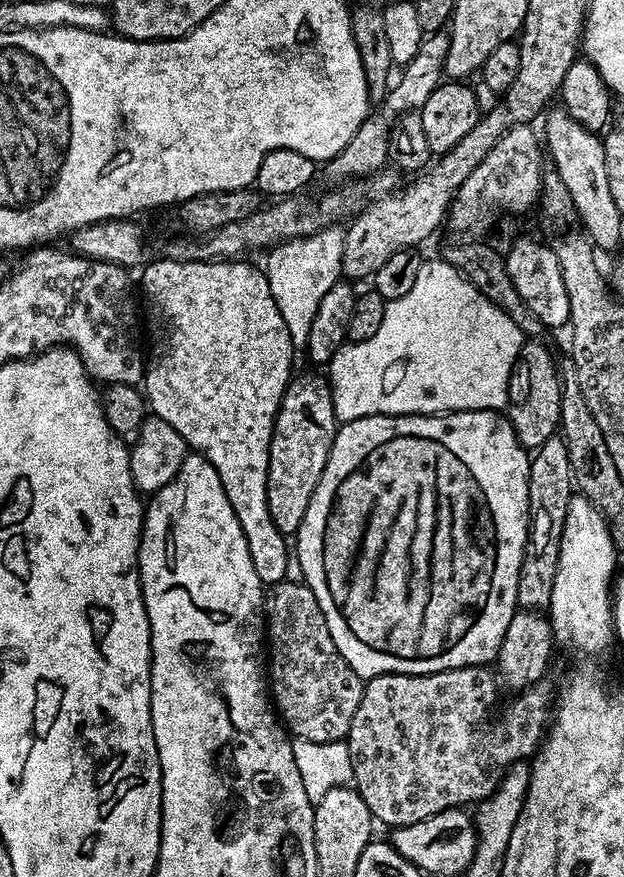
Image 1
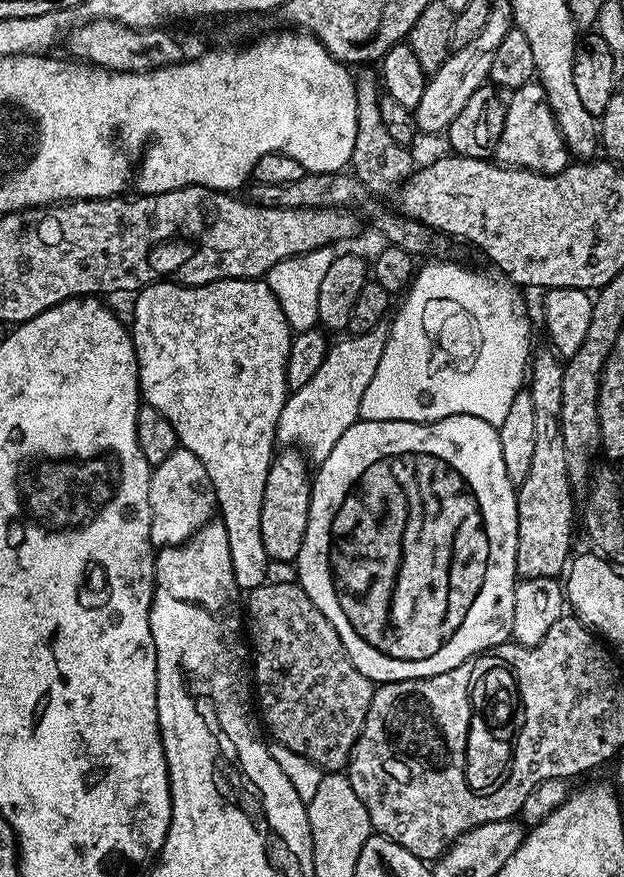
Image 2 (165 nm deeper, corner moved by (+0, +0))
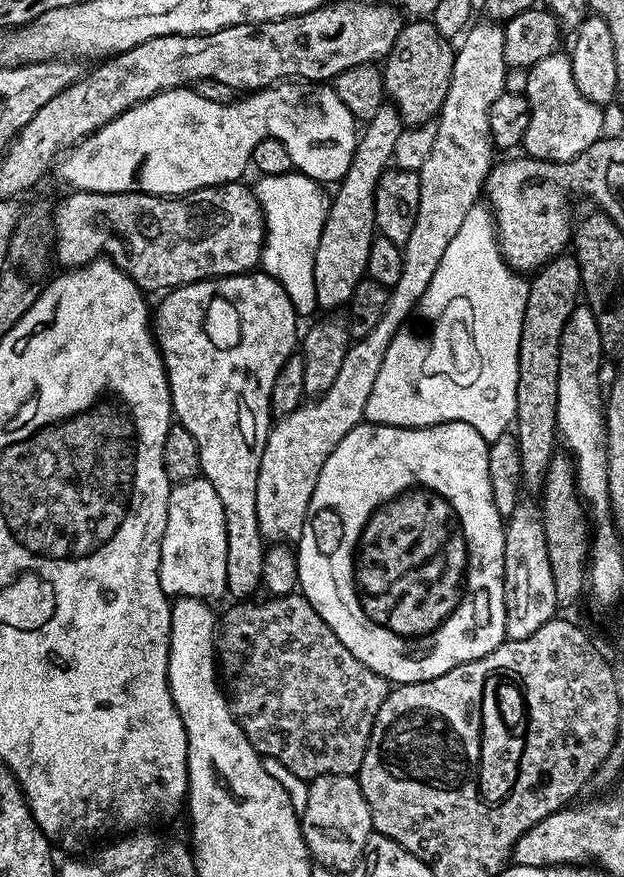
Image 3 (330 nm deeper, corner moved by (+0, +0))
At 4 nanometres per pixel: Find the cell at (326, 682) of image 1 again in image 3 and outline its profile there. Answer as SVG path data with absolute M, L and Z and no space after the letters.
M302 594L260 599L233 603L218 620L218 672L240 729L261 757L278 758L298 778L311 782L320 776L356 776L378 710L390 691L389 681L354 658Z

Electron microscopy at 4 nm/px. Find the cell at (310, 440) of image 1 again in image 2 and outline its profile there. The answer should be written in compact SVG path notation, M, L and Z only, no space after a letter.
M292 450L281 452L284 453L273 459L266 474L266 490L262 494L262 546L266 546L269 561L291 565L298 558L306 538L314 476L303 455Z

